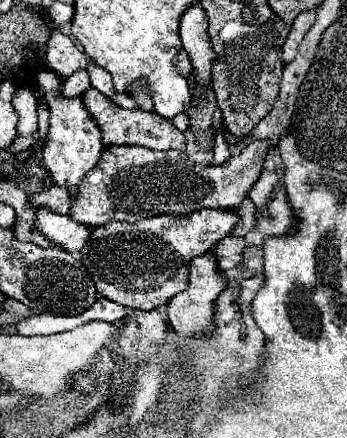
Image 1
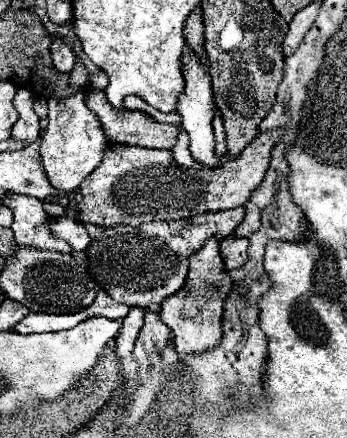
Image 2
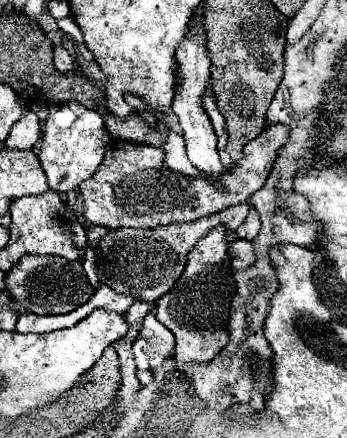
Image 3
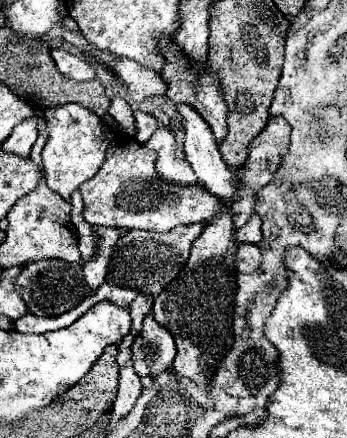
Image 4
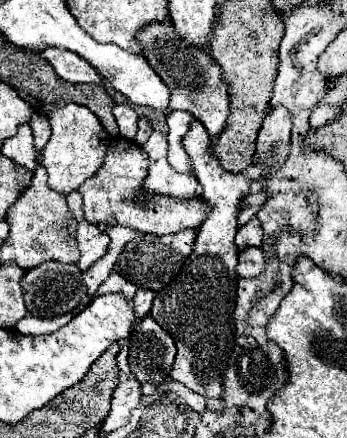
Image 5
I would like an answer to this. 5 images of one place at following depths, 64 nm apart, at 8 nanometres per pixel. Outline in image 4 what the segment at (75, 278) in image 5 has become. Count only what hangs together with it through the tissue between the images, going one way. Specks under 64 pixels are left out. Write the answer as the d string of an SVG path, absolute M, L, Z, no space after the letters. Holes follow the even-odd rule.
M48 258L44 262L52 262L50 268L46 266L42 270L42 276L32 278L30 282L24 282L30 288L34 288L34 294L30 292L30 296L26 296L26 300L24 300L24 304L26 304L30 314L36 314L36 316L58 316L58 314L64 314L64 312L76 308L84 298L88 298L92 294L90 286L84 280L82 264L78 264L78 262L70 264L70 262L64 262L64 260L58 260L58 258ZM36 288L38 288L38 298L36 298Z

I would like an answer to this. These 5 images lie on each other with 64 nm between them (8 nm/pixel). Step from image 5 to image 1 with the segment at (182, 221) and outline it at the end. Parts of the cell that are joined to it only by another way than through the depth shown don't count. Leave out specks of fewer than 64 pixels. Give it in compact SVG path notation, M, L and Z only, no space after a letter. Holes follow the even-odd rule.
M252 142L238 156L232 156L224 166L188 164L186 154L180 150L160 152L142 146L106 146L100 164L96 164L96 168L92 168L92 172L88 172L88 176L84 176L80 182L68 216L80 224L102 226L112 220L138 222L142 218L160 214L190 214L200 208L234 208L244 200L252 184L258 180L268 146L268 142Z

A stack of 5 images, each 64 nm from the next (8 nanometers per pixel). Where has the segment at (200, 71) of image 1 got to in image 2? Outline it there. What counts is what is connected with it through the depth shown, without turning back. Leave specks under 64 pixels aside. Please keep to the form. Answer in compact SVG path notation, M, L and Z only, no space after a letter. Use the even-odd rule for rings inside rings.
M194 10L188 20L184 22L184 38L186 38L186 46L192 48L196 52L196 56L206 56L204 50L204 22L198 10Z

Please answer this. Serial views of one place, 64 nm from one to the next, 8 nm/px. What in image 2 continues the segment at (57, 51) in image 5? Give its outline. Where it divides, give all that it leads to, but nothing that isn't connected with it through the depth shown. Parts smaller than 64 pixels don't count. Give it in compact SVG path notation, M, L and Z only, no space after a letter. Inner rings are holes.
M60 36L54 38L54 42L50 46L50 54L52 54L52 64L58 72L72 72L72 68L76 64L76 54Z

